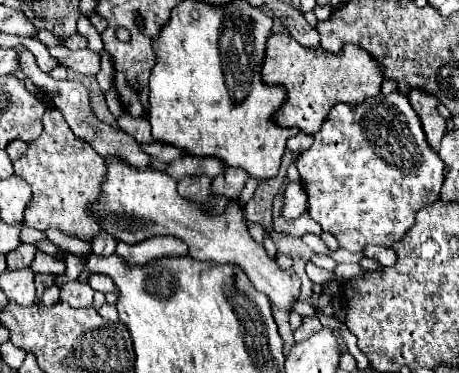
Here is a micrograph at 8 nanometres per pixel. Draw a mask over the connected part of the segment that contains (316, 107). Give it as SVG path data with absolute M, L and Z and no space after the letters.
M273 33L267 39L261 77L267 85L283 85L287 89L287 101L277 111L275 121L281 127L297 127L307 135L315 135L321 129L337 103L357 105L365 97L377 97L383 83L381 63L365 53L361 45L345 45L339 55L333 55L321 47L303 47L289 33Z

